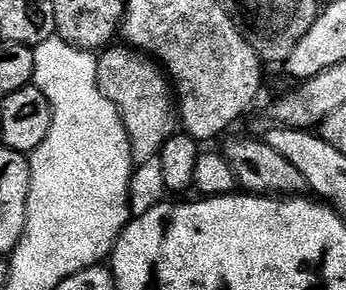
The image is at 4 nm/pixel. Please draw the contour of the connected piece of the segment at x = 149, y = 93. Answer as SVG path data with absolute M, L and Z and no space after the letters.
M118 43L103 50L97 58L98 79L100 90L120 111L120 117L124 121L128 138L131 143L133 160L137 163L144 163L150 159L155 160L166 142L178 129L178 105L176 97L165 75L163 68L150 57L131 46Z

